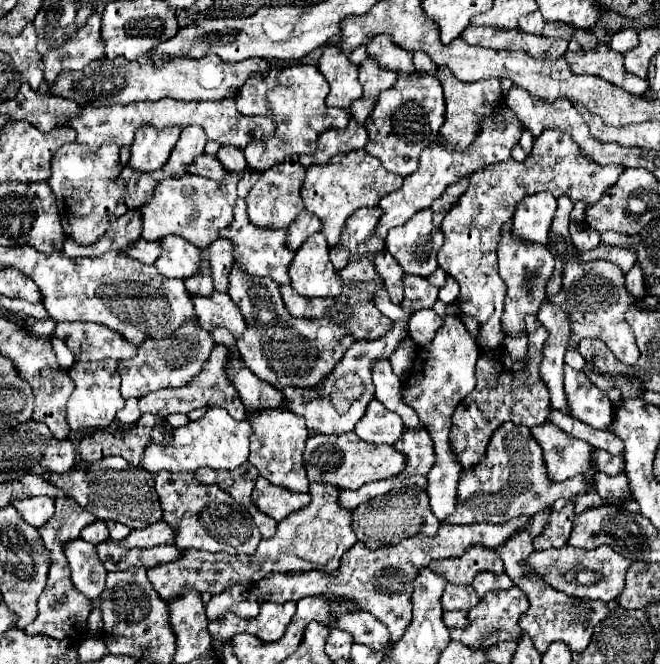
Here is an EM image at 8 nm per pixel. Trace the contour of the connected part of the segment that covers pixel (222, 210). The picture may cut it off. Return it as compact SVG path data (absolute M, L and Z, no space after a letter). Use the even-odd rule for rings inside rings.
M229 173L229 179L225 183L217 183L199 175L163 179L157 185L151 201L139 209L143 221L143 239L161 241L167 235L179 235L185 241L207 249L213 241L219 239L219 231L229 227L229 223L233 221L233 207L237 201L235 187L241 175L243 173Z

